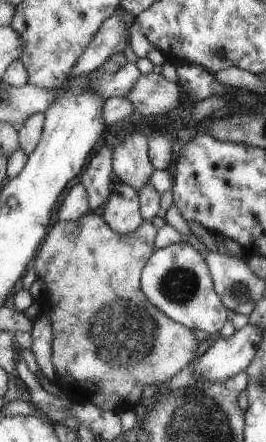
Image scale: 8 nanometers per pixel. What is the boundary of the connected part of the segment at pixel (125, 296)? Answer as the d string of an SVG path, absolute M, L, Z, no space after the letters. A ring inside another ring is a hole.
M87 211L81 215L79 219L72 221L57 221L49 228L48 234L45 235L43 244L35 258L33 268L37 278L43 280L46 284L46 290L41 292L39 297L35 297L35 302L41 304L40 315L47 315L52 322L52 352L51 361L54 368L53 383L68 396L71 403L77 404L95 404L100 409L120 411L125 409L133 409L135 404L139 403L139 396L143 386L154 384L163 386L163 382L167 382L169 378L173 378L185 364L191 364L195 359L197 352L197 338L193 336L193 332L185 325L179 324L177 321L171 320L164 312L157 310L156 305L149 302L148 297L144 295L144 291L140 288L140 272L147 265L151 258L153 249L153 238L155 238L155 228L151 221L143 221L139 227L133 232L127 234L119 234L109 228L103 217L95 211Z

